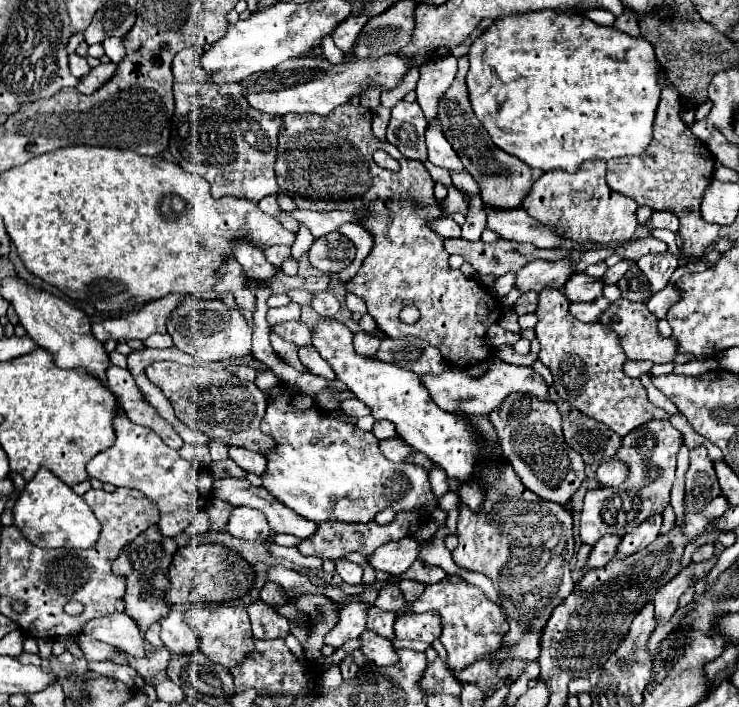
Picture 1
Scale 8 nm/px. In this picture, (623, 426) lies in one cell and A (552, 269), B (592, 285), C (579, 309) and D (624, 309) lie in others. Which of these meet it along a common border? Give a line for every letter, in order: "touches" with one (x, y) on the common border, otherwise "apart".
A: touches (551, 286)
B: touches (566, 296)
C: touches (578, 318)
D: touches (616, 335)

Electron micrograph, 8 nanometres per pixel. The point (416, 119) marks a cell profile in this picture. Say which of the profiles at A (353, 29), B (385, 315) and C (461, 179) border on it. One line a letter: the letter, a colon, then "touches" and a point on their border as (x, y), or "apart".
A: apart
B: touches (401, 153)
C: apart

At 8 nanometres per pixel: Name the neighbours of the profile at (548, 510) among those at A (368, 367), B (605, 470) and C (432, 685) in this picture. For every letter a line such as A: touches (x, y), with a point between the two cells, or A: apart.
A: touches (478, 445)
B: apart
C: touches (455, 677)

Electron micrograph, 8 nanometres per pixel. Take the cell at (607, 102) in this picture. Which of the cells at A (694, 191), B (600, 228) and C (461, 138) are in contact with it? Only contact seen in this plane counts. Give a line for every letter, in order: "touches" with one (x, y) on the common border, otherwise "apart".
A: touches (652, 126)
B: touches (578, 168)
C: touches (470, 100)

